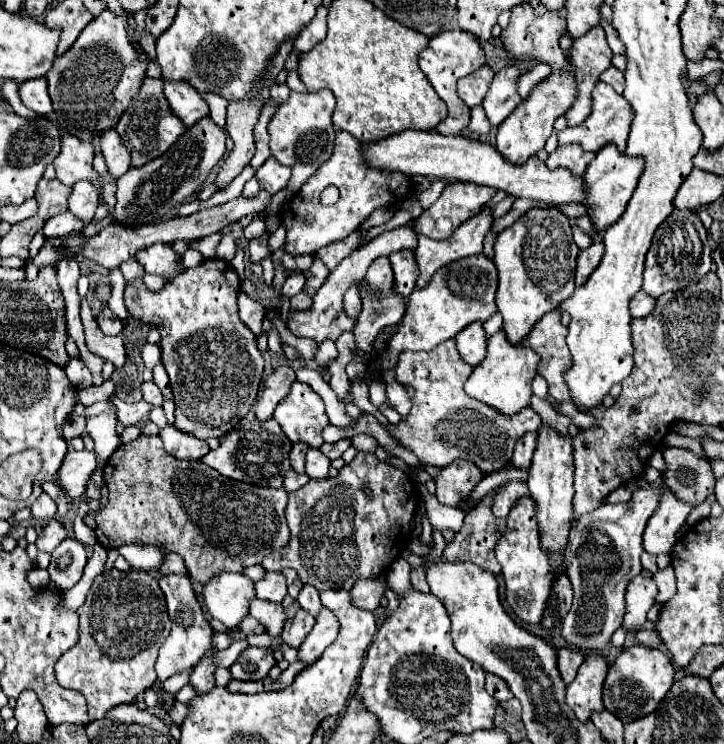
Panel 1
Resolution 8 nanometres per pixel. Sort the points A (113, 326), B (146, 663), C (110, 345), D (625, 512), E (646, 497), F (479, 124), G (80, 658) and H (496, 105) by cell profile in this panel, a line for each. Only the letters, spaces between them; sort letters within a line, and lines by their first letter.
A
B G
C
D E
F
H

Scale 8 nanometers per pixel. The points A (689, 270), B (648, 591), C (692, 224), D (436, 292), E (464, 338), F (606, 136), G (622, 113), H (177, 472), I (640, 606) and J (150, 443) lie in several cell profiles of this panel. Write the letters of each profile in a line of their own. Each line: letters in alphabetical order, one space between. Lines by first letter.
A C
B I
D
E
F G
H J

